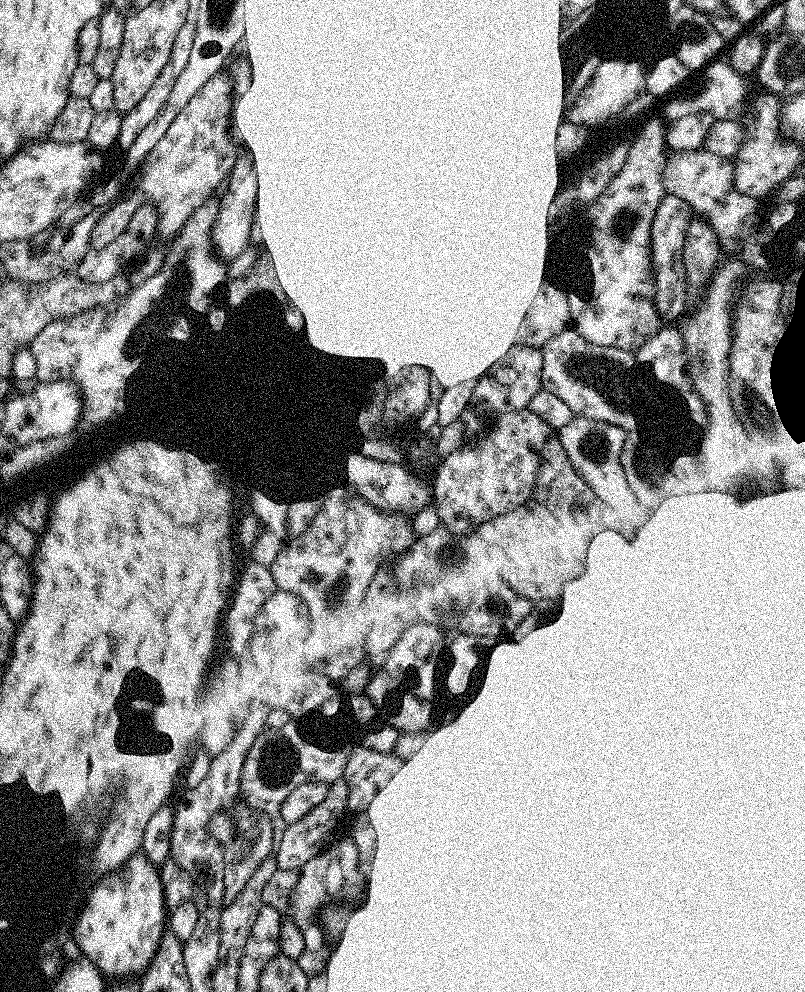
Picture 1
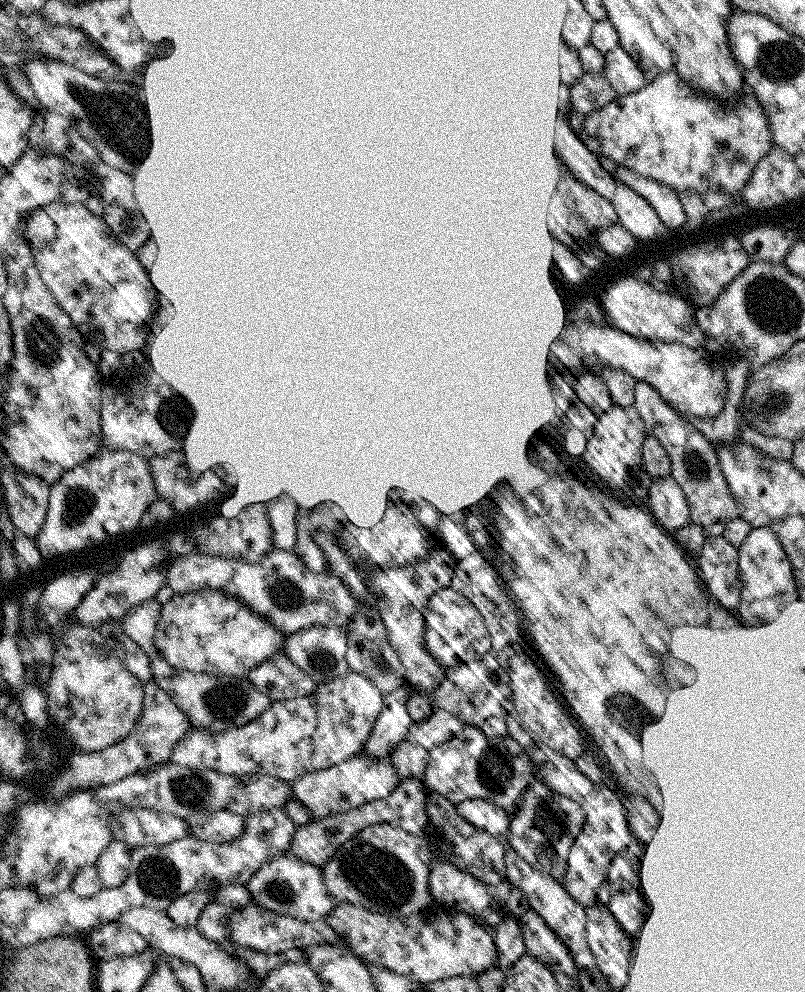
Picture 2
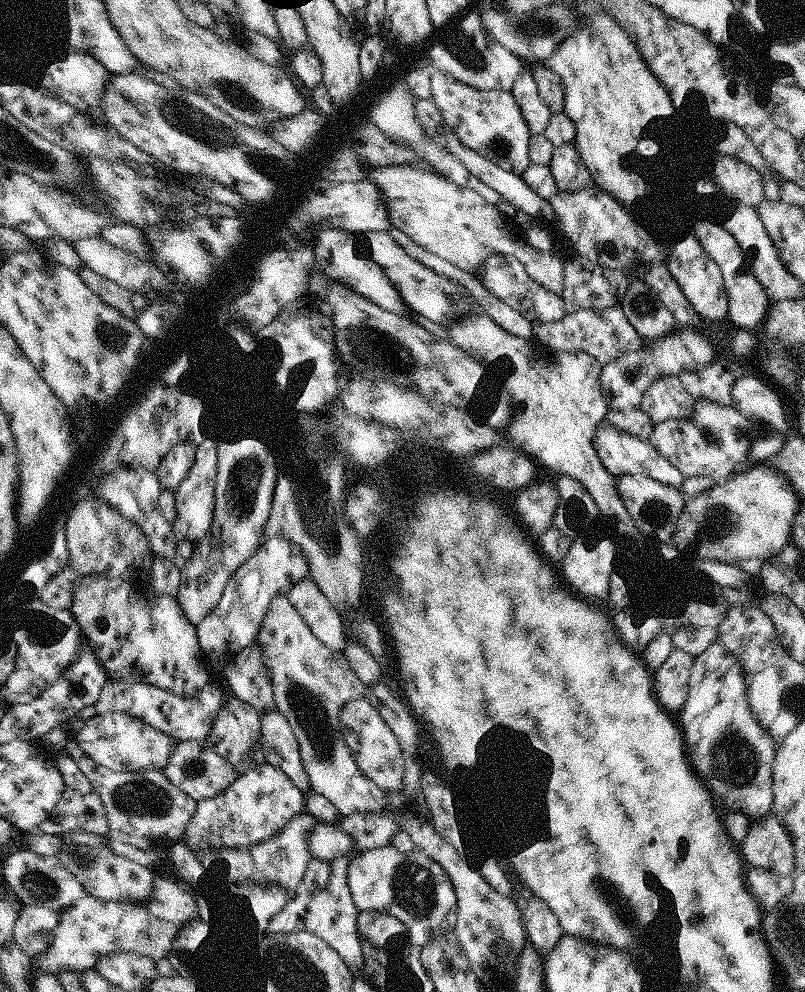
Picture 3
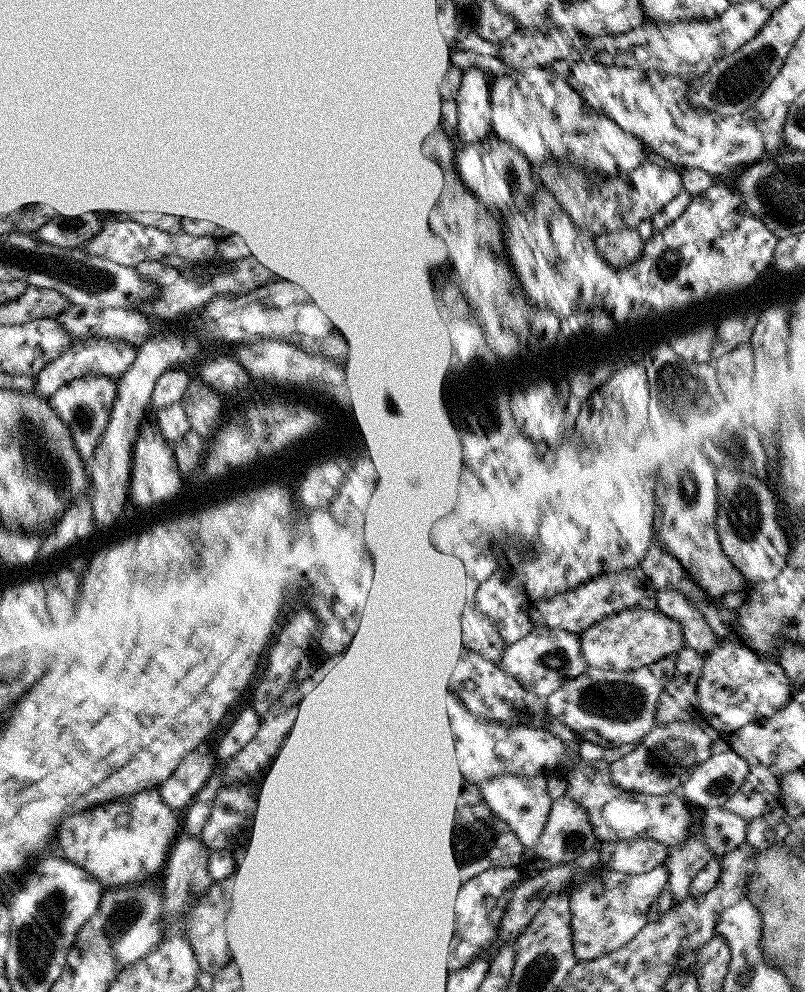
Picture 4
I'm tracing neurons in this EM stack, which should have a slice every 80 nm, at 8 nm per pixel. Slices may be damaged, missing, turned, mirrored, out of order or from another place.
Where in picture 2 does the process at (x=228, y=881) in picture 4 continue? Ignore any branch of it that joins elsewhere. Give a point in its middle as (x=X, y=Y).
(x=611, y=949)

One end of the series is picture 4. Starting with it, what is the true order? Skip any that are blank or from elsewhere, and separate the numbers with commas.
4, 3, 1, 2

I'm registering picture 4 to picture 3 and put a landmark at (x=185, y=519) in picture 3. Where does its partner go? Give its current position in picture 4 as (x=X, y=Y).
(x=538, y=414)

